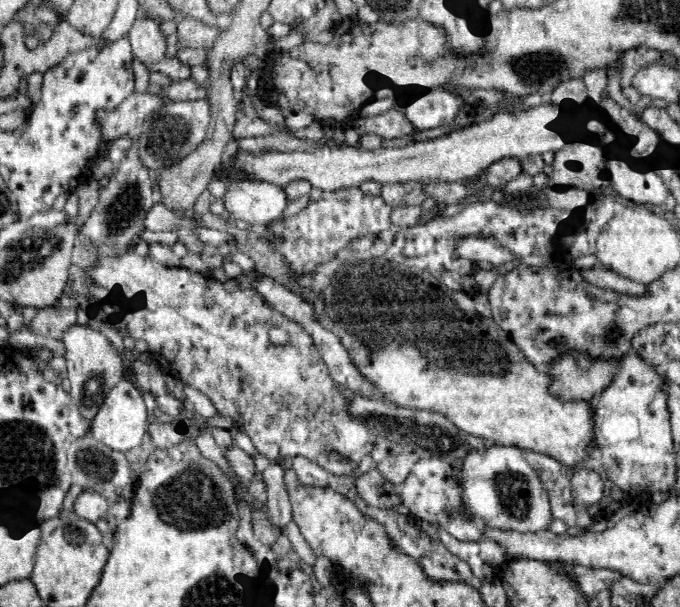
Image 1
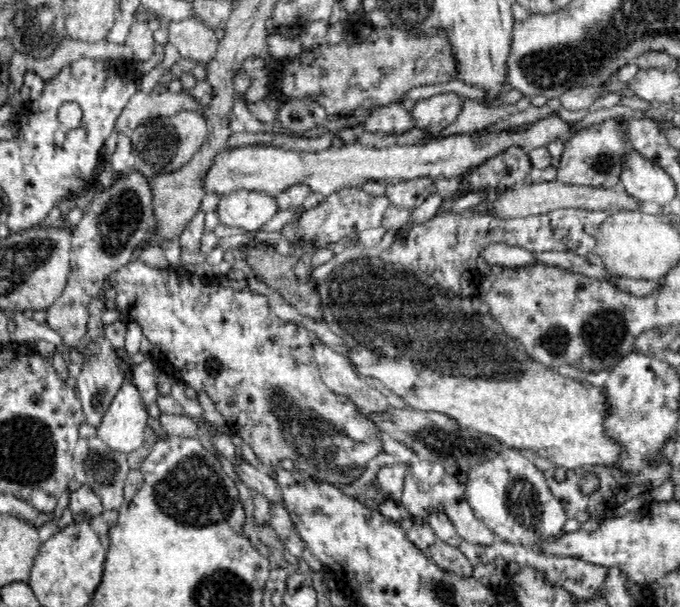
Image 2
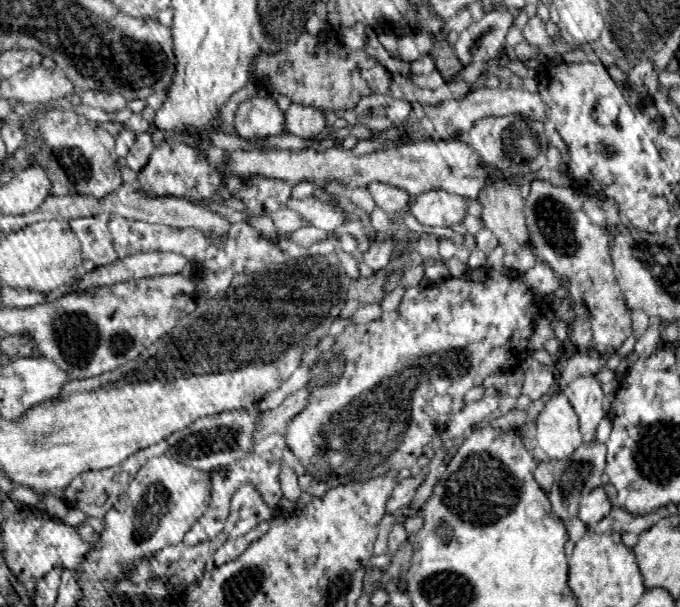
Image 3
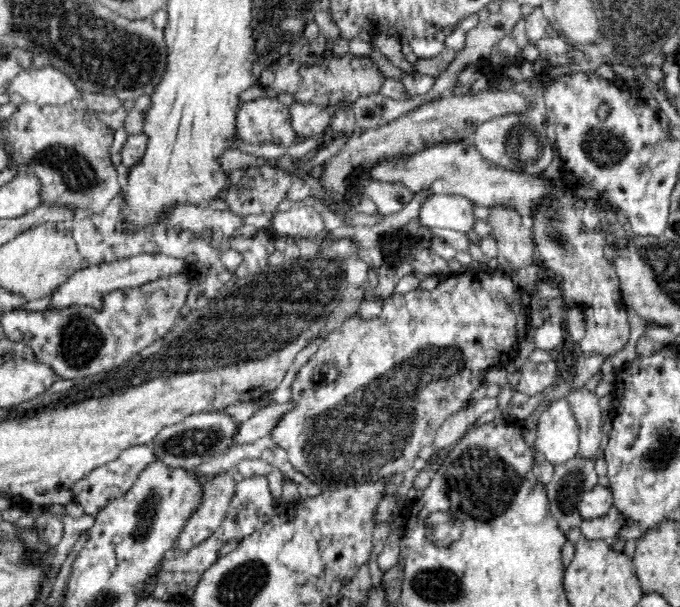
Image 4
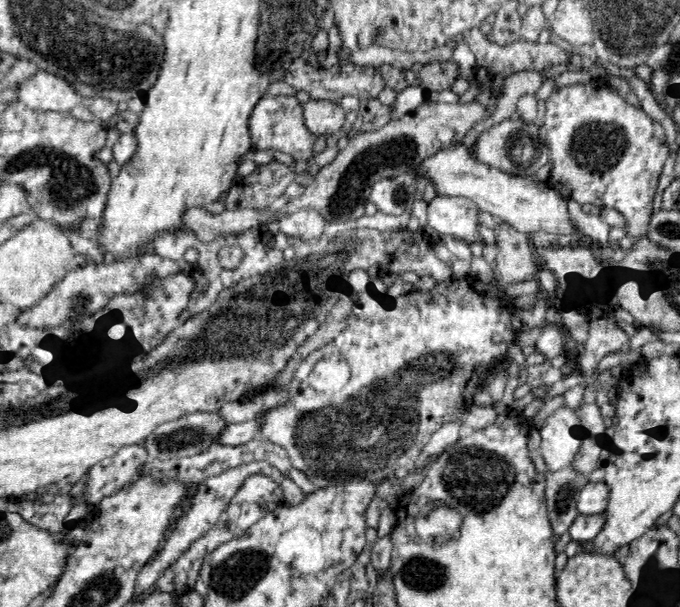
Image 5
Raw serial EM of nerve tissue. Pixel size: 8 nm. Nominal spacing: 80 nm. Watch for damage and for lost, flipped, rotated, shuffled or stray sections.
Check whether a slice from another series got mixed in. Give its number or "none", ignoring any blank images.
none

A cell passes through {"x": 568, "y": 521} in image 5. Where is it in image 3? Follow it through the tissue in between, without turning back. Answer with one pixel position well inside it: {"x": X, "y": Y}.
{"x": 576, "y": 476}

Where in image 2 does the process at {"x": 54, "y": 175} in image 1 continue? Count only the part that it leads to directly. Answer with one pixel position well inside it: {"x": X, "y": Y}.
{"x": 39, "y": 165}

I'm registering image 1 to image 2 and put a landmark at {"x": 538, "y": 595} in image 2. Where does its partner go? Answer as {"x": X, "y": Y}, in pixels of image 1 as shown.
{"x": 536, "y": 595}

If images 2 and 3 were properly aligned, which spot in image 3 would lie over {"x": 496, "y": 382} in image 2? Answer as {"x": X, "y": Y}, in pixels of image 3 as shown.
{"x": 180, "y": 381}

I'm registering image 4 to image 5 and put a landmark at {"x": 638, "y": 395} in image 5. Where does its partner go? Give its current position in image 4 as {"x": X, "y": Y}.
{"x": 633, "y": 392}

